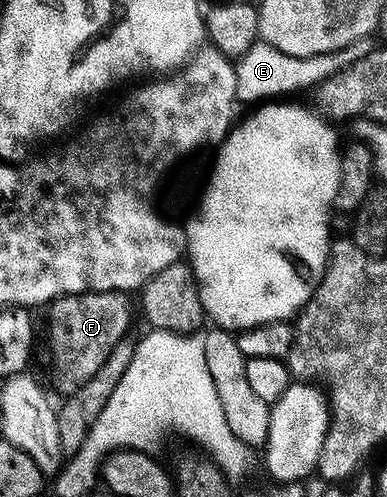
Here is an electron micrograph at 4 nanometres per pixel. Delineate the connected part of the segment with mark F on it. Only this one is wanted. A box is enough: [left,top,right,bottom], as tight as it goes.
[42,291,132,397]

